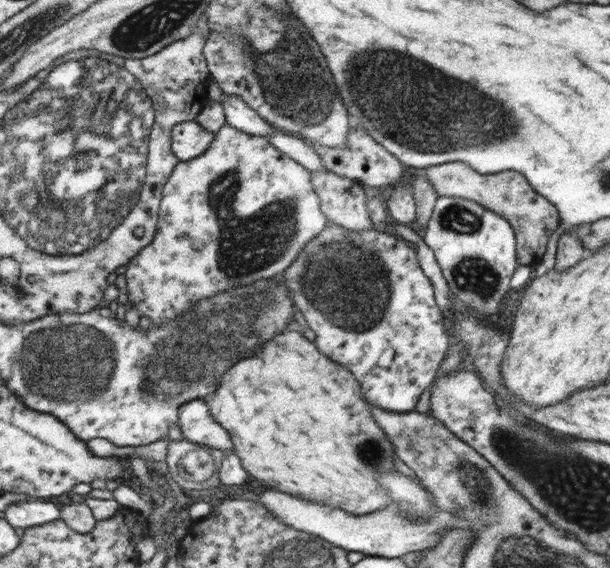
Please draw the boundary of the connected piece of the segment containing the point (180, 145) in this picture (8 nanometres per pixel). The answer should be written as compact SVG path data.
M195 121L180 122L170 132L171 150L179 161L189 161L201 156L215 138L215 132L207 132Z

